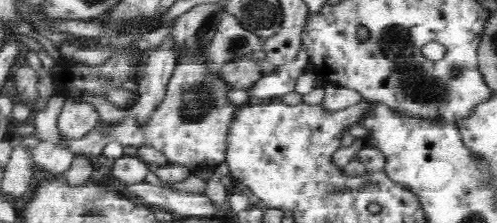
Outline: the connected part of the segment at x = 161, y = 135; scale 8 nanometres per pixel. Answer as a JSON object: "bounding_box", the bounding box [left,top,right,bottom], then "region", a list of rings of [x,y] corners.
{"bounding_box":[70,50,243,173],"region":[[[208,50],[179,53],[171,78],[167,82],[167,88],[164,89],[164,95],[144,121],[139,119],[139,115],[133,115],[133,113],[125,115],[122,119],[101,120],[99,128],[95,127],[83,139],[75,140],[70,148],[75,155],[83,153],[96,157],[102,153],[107,144],[117,142],[125,148],[131,146],[138,150],[145,148],[157,150],[161,155],[167,157],[169,163],[185,165],[191,173],[215,168],[217,164],[226,160],[230,146],[229,130],[231,130],[231,124],[233,124],[235,116],[243,106],[231,103],[229,94],[231,94],[232,84],[222,76],[221,69],[215,69],[214,62],[209,55]]]}

